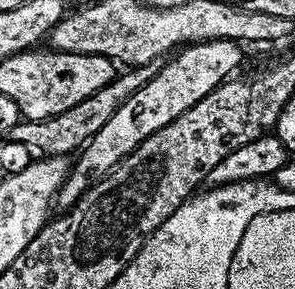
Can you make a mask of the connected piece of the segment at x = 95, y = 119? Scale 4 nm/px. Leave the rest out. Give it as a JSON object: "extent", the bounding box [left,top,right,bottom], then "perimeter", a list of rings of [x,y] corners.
{"extent":[32,58,162,159],"perimeter":[[[157,58],[142,66],[122,69],[117,77],[111,80],[111,84],[107,84],[103,88],[99,88],[99,92],[87,96],[87,100],[79,100],[79,104],[75,104],[75,108],[67,108],[67,112],[59,112],[59,116],[32,122],[32,157],[38,159],[76,155],[85,143],[91,141],[95,132],[99,132],[99,128],[103,128],[103,124],[107,124],[107,120],[111,120],[111,116],[115,116],[115,112],[119,112],[119,108],[123,108],[123,104],[128,98],[135,92],[139,92],[139,88],[143,88],[143,84],[147,84],[147,80],[155,77],[162,65],[162,59]]]}

